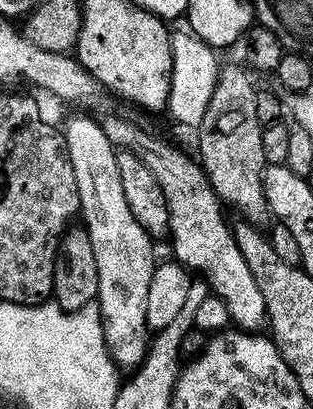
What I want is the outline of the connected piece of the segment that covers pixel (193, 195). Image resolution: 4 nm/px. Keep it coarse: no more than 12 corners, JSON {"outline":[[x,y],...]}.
{"outline":[[126,118],[109,142],[158,156],[175,261],[202,270],[231,321],[266,322],[262,293],[201,163]]}

